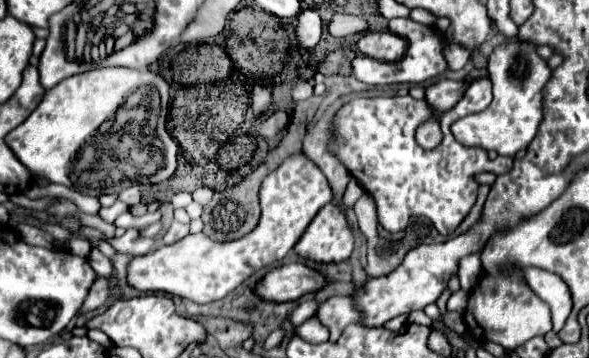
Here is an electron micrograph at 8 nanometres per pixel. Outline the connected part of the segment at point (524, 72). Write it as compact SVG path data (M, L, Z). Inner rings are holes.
M512 38L494 48L488 60L488 74L494 84L492 104L480 114L458 120L452 126L452 134L464 146L480 146L488 152L494 150L500 156L514 156L518 150L528 148L528 142L536 136L544 114L542 92L548 78L552 78L552 68L538 54L538 46L534 42L520 42L520 38Z

